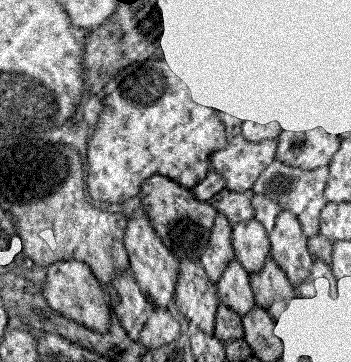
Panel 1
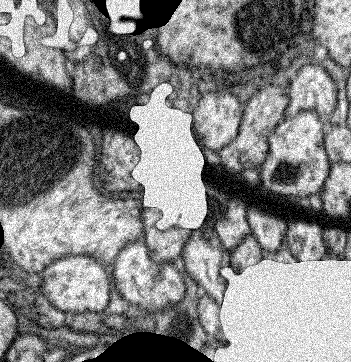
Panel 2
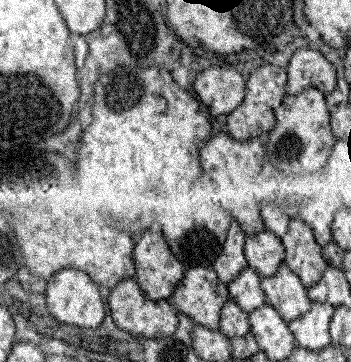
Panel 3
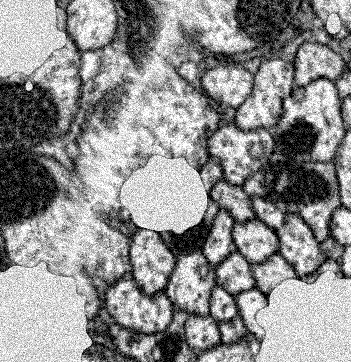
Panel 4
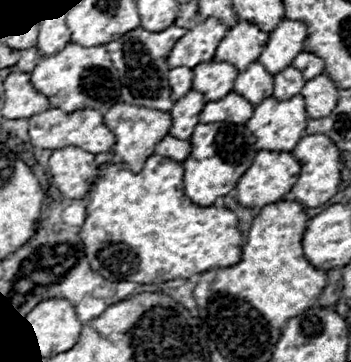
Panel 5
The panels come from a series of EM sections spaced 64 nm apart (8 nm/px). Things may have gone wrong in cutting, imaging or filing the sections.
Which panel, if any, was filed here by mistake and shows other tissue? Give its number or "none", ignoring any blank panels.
none

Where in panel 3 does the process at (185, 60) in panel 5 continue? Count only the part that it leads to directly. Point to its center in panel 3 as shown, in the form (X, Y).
(304, 255)

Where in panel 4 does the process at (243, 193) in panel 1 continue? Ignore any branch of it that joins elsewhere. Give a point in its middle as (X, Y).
(235, 199)

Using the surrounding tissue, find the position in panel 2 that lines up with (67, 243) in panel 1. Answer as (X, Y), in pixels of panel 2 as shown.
(63, 242)

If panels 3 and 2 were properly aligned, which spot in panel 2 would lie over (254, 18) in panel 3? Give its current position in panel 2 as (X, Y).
(257, 30)

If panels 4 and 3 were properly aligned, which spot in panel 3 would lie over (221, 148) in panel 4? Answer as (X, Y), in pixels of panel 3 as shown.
(212, 162)

